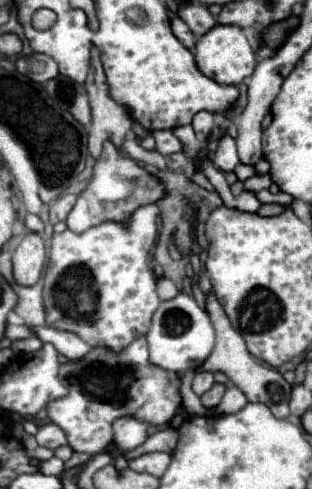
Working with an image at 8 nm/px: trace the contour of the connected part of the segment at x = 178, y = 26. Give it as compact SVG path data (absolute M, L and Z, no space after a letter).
M180 17L172 19L172 33L176 35L176 39L180 39L180 43L184 43L184 47L188 47L190 51L194 51L196 37L192 35L192 31L188 29L188 25Z

